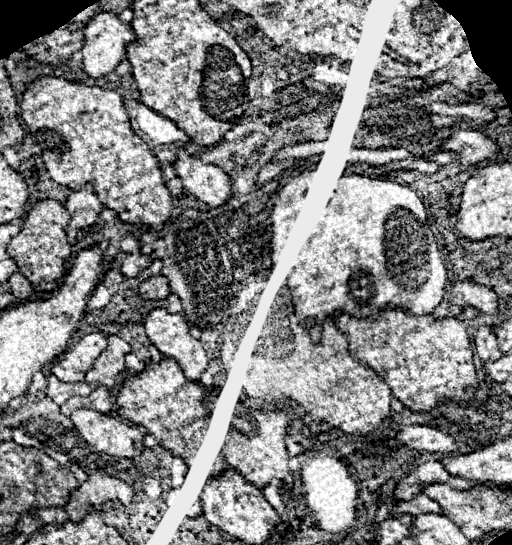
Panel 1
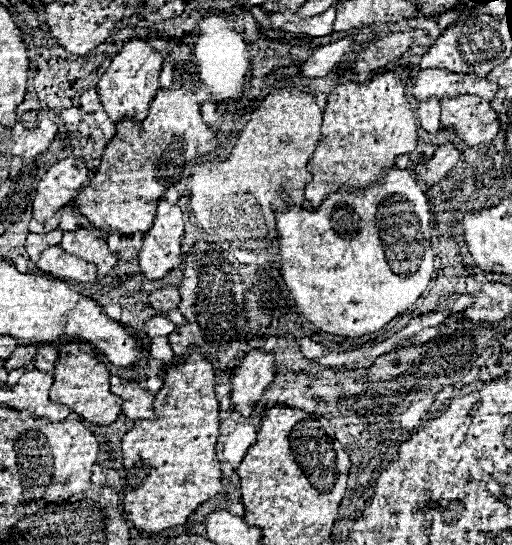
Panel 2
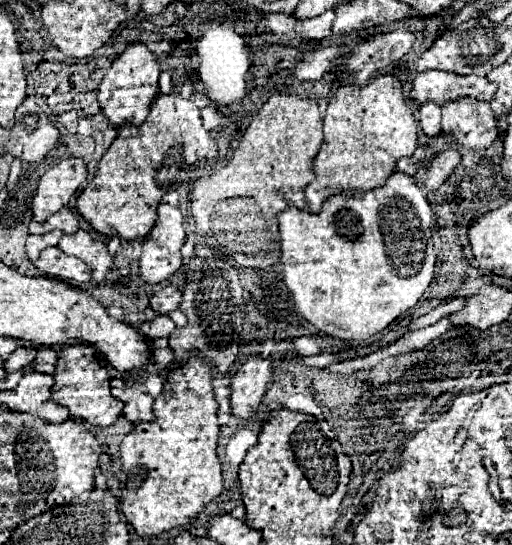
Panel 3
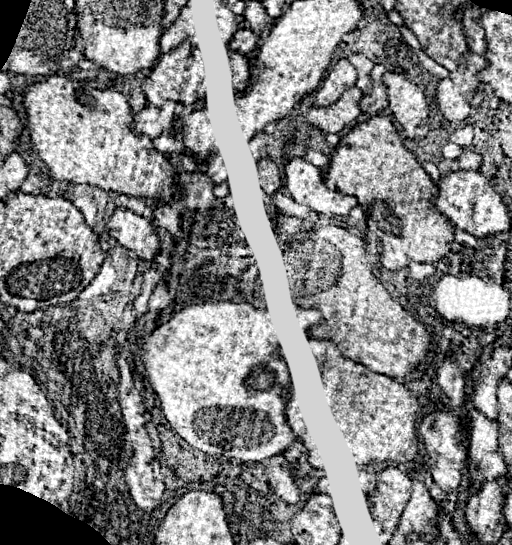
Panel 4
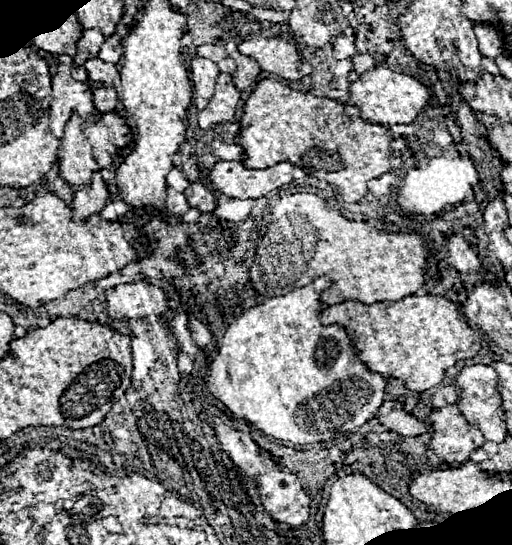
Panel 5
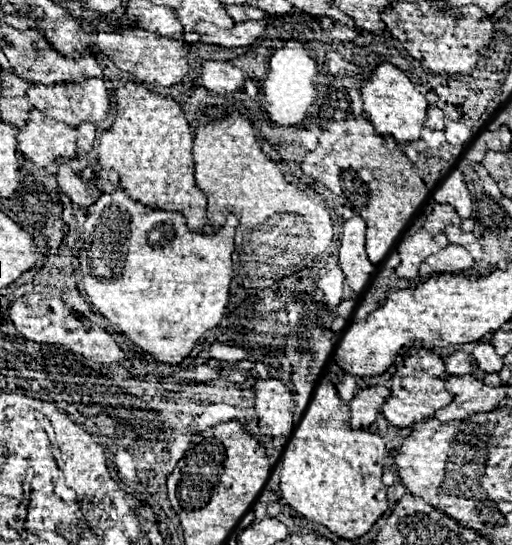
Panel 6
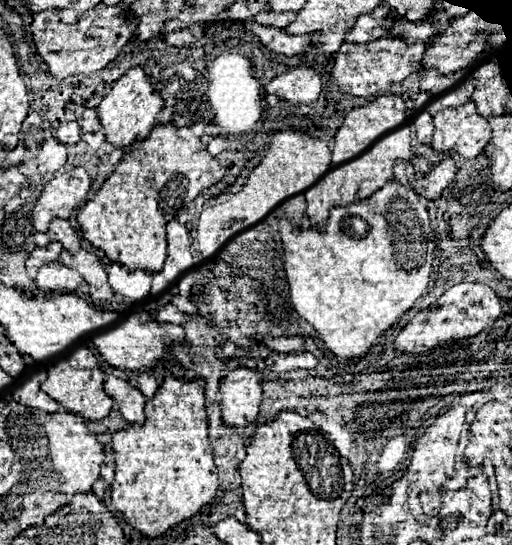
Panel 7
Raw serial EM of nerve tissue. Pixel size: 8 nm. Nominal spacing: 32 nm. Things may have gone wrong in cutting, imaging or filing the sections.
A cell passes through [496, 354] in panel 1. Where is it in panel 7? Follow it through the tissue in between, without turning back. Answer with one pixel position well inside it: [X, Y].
[424, 125]

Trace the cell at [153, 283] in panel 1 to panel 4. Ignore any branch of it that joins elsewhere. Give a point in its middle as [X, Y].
[269, 178]

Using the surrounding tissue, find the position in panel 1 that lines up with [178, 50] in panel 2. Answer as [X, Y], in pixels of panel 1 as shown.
[293, 511]

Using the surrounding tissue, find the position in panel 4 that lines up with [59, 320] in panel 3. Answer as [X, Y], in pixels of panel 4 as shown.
[283, 67]

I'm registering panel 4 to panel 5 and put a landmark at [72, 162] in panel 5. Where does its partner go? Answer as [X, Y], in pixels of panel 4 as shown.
[156, 80]

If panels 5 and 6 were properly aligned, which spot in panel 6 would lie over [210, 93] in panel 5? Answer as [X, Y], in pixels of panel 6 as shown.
[430, 256]

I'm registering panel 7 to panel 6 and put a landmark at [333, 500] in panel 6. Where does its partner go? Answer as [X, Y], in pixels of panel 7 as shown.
[165, 494]

